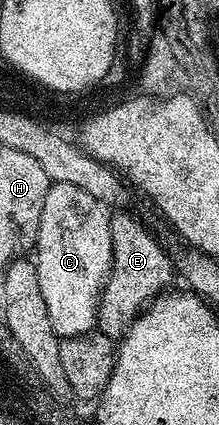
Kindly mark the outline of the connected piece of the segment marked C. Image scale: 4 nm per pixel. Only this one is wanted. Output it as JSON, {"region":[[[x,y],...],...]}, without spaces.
{"region":[[[52,182],[45,192],[45,208],[41,208],[33,261],[49,324],[60,339],[96,329],[99,296],[111,273],[112,260],[111,218],[103,203],[74,184]]]}

